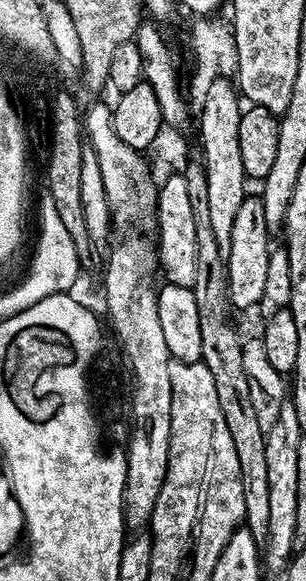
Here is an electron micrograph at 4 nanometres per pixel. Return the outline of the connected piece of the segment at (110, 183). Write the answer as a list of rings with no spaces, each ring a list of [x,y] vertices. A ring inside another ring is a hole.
[[[91,104],[85,108],[85,132],[89,137],[89,146],[101,162],[101,179],[105,181],[105,194],[109,194],[112,206],[124,204],[123,212],[131,224],[143,224],[150,221],[155,214],[155,197],[157,187],[151,181],[151,170],[144,153],[133,146],[125,146],[117,138],[113,126],[113,108],[108,104]]]

